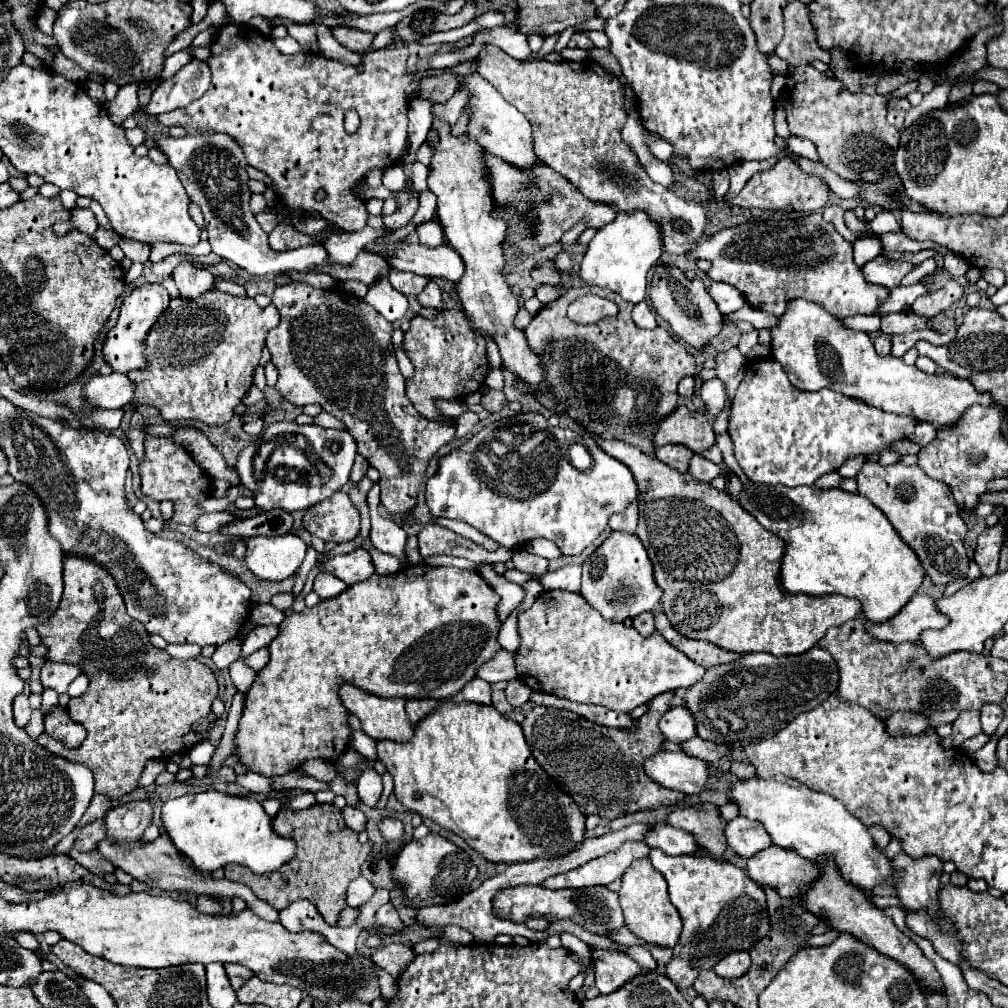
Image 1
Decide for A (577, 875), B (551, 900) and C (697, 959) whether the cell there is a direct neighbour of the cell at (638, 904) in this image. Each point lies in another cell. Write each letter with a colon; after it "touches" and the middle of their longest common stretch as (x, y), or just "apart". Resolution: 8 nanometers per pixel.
A: touches (632, 865)
B: touches (621, 909)
C: touches (669, 898)

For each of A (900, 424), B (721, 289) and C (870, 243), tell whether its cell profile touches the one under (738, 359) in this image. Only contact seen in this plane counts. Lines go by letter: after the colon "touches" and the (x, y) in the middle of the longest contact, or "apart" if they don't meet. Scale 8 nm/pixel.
A: touches (739, 384)
B: apart
C: apart

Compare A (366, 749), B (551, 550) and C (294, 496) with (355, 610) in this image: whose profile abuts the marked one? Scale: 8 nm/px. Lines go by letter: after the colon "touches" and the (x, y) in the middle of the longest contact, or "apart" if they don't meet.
A: touches (349, 739)
B: apart
C: apart

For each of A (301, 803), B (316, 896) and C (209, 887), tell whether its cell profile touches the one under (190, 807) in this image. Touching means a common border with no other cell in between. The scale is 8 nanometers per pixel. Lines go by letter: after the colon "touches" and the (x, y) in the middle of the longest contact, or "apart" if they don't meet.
A: apart
B: touches (272, 870)
C: touches (184, 855)

